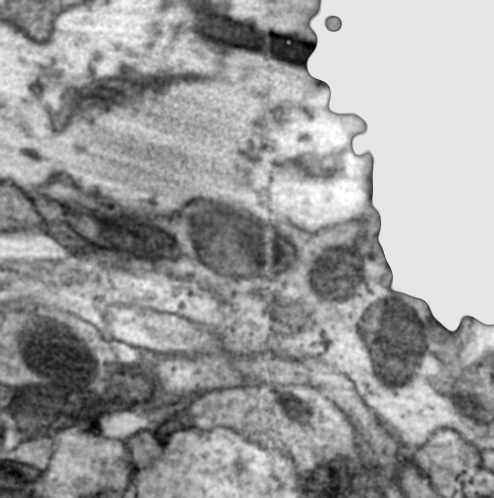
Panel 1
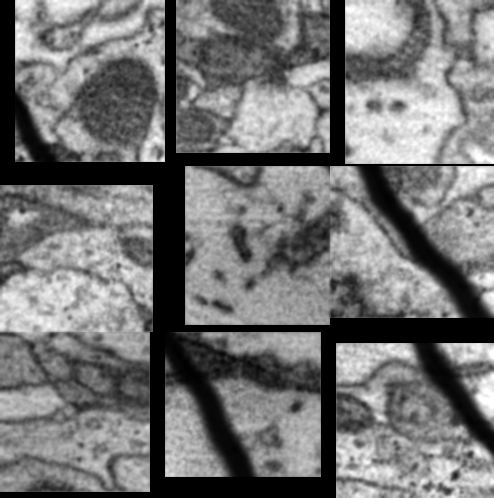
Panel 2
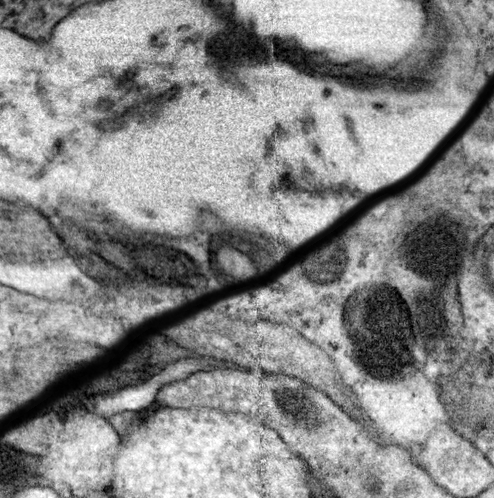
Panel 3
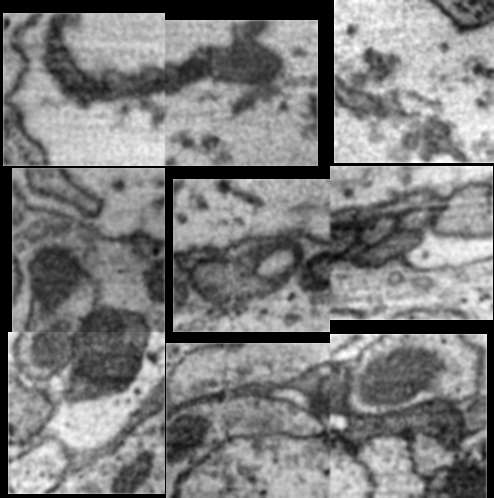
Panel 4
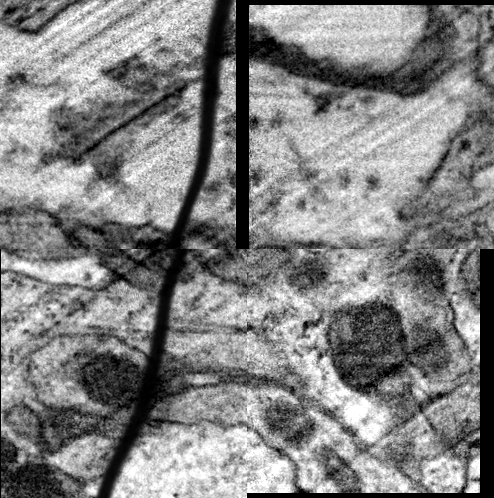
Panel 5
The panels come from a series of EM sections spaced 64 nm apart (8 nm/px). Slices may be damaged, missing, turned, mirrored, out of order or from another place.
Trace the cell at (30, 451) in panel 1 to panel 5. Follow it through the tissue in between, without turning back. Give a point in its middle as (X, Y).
(81, 459)

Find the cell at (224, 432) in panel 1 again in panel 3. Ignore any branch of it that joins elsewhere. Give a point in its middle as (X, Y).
(219, 472)

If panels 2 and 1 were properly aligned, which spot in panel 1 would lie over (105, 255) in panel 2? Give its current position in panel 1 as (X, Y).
(263, 415)

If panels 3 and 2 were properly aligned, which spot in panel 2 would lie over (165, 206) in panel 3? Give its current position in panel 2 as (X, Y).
(346, 362)

